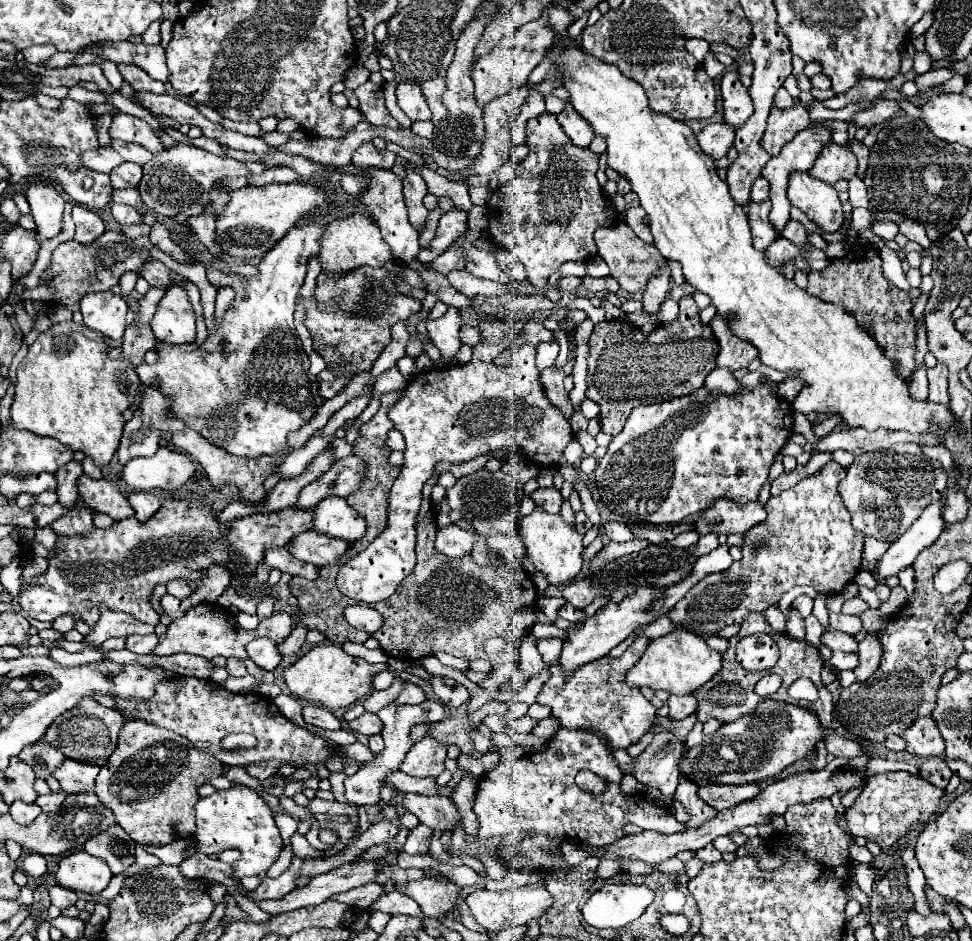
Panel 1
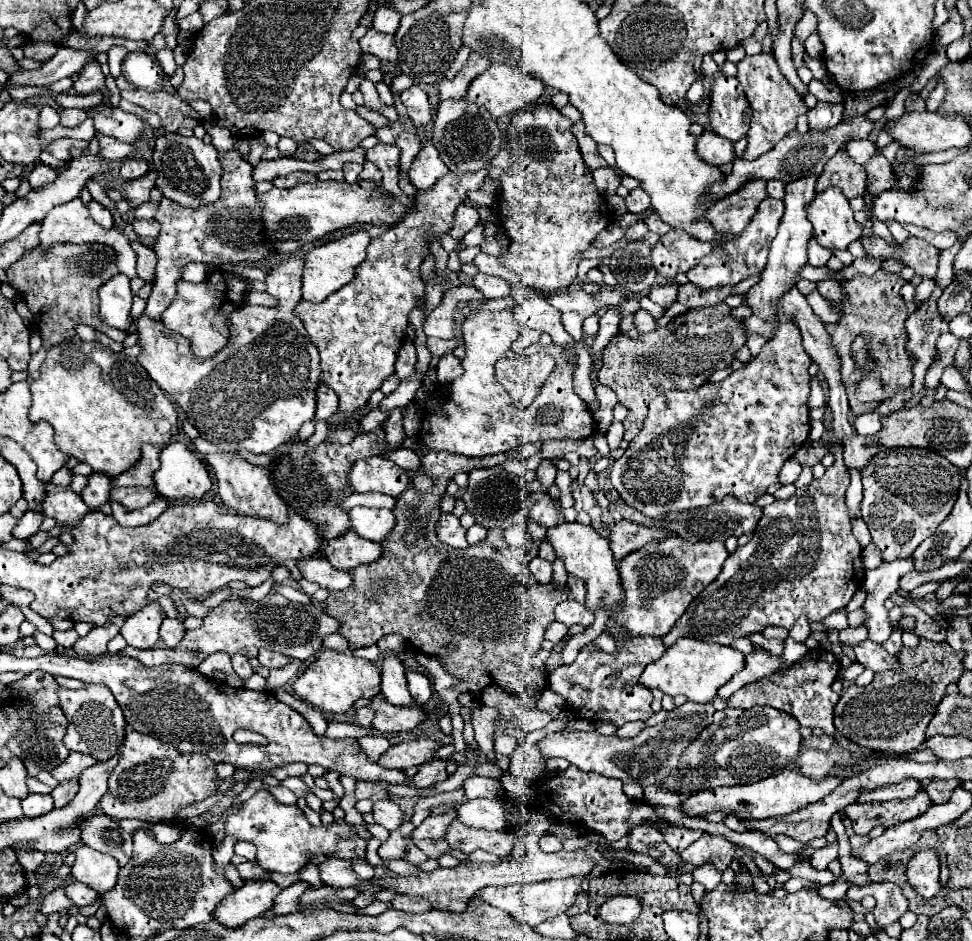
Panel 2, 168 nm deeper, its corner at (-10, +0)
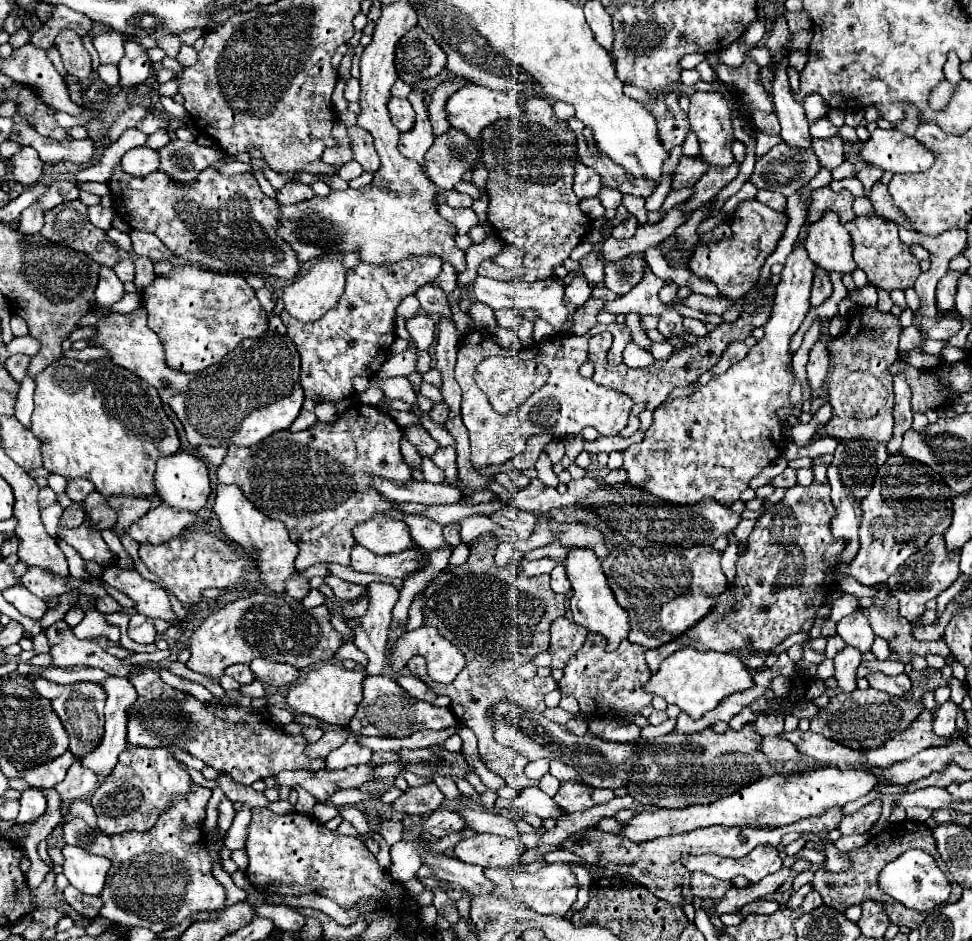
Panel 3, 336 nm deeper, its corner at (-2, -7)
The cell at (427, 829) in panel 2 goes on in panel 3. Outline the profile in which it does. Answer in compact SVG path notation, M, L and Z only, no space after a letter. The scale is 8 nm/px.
M436 809L424 823L424 831L432 837L444 837L452 831L462 831L466 827L468 825L466 825L464 817L450 809Z

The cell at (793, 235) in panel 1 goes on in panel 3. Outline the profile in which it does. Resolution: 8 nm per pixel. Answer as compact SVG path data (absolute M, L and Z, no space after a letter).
M816 267L810 305L812 305L812 307L818 307L818 305L822 305L830 295L832 295L832 283L830 283L830 279L828 279L828 273L824 273L824 269Z

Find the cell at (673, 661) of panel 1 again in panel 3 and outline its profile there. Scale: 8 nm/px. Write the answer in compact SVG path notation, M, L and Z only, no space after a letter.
M690 647L676 651L668 659L660 663L658 673L652 675L652 679L646 683L646 691L652 691L654 695L664 697L668 703L678 705L684 713L688 713L692 719L700 719L704 713L712 711L724 697L746 691L754 685L752 675L748 667L732 653L698 653Z

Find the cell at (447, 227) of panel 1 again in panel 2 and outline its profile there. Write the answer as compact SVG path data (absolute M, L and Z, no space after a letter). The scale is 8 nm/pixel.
M460 204L454 212L454 222L450 228L450 236L454 240L462 240L466 232L470 232L474 226L478 226L480 218L478 218L478 210L468 206L468 204Z

